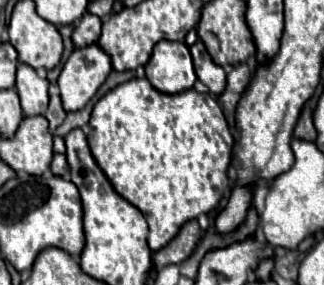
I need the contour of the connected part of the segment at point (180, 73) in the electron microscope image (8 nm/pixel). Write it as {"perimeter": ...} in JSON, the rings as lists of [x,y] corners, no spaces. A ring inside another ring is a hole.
{"perimeter":[[[160,41],[146,63],[146,79],[162,93],[182,93],[192,89],[198,79],[192,55],[182,41]]]}

